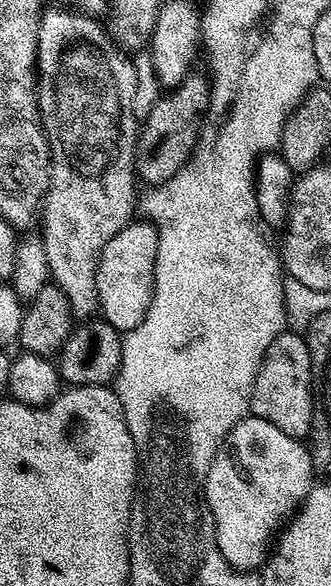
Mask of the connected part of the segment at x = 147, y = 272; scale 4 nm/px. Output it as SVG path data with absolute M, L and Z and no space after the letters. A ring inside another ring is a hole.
M132 221L127 224L105 249L97 265L98 314L120 333L137 329L145 317L155 292L155 262L157 261L157 241L159 230L150 221Z

